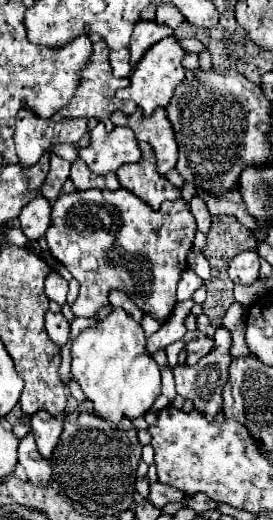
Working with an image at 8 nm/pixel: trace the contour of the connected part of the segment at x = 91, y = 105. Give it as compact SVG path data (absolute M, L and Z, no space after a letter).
M94 43L92 45L92 57L88 59L88 65L80 71L80 83L74 91L74 97L68 101L68 105L64 105L54 119L76 119L76 117L86 117L86 119L98 119L106 125L106 129L110 131L114 125L110 121L110 115L114 111L122 111L124 115L134 115L136 111L136 103L134 101L120 101L114 97L114 93L120 87L126 87L128 79L118 79L112 75L112 69L108 65L108 49L104 49L104 43Z

